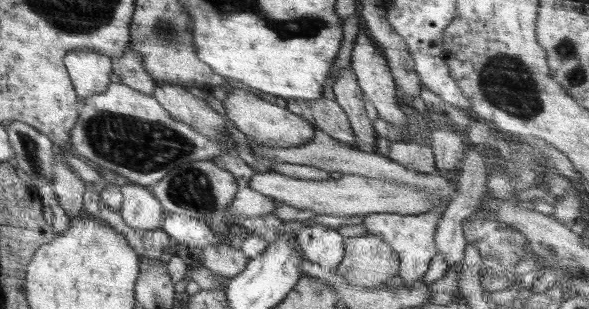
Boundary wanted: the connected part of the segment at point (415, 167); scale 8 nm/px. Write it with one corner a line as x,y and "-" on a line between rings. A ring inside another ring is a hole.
392,142
388,157
411,171
424,174
437,172
433,150
420,142

